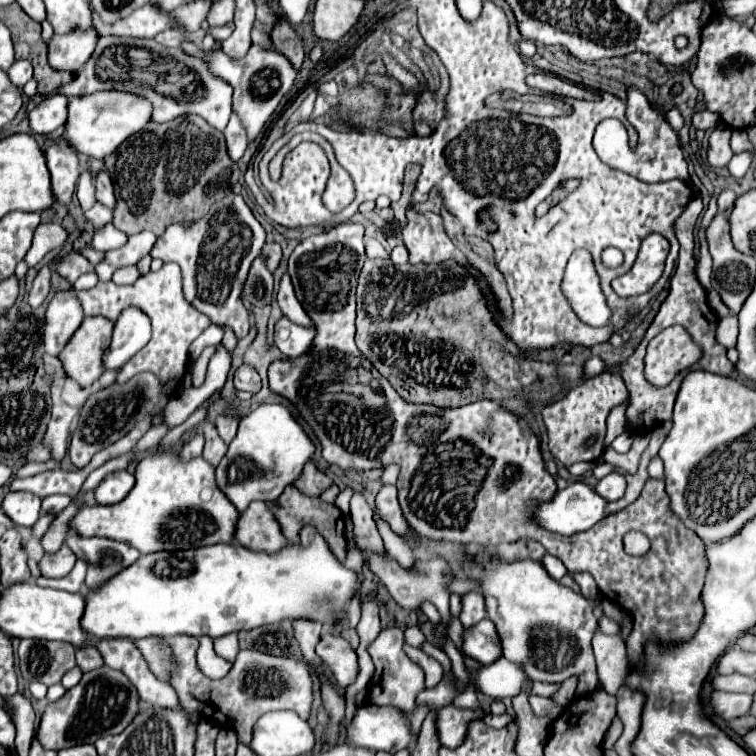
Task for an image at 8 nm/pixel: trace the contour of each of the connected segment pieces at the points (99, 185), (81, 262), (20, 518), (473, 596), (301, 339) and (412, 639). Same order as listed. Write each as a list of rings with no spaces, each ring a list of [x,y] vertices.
[[[100,171],[100,173],[96,175],[96,183],[94,183],[94,185],[96,185],[96,199],[98,199],[102,205],[114,209],[114,189],[112,189],[110,175],[108,175],[106,171]]]
[[[68,253],[66,257],[54,261],[54,269],[56,269],[64,279],[68,279],[70,283],[74,283],[80,275],[94,271],[94,265],[92,265],[84,255]]]
[[[10,491],[4,497],[2,511],[20,527],[32,527],[40,517],[40,497],[22,491]]]
[[[468,591],[462,595],[462,611],[458,615],[458,619],[462,621],[464,627],[472,627],[478,621],[482,621],[486,617],[486,605],[484,605],[484,597],[478,591]]]
[[[282,317],[276,323],[274,343],[286,355],[286,359],[296,359],[312,347],[314,335],[316,335],[316,331],[312,327],[300,327],[300,325],[292,323],[290,319]]]
[[[410,627],[410,629],[404,631],[404,635],[406,635],[406,641],[408,641],[412,647],[422,647],[422,643],[426,641],[424,633],[420,631],[420,627]]]

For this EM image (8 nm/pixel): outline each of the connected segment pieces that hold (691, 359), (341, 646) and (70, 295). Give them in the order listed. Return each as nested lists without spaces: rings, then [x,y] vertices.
[[[670,329],[668,349],[652,349],[652,359],[644,359],[644,379],[654,387],[668,385],[674,375],[700,359],[702,351],[684,329]]]
[[[322,635],[316,653],[320,659],[328,665],[332,671],[336,683],[346,689],[350,683],[354,683],[358,675],[358,657],[356,651],[350,647],[350,643],[344,637],[334,637],[334,635]]]
[[[74,289],[68,291],[58,291],[46,309],[44,317],[44,347],[46,353],[58,357],[58,353],[64,349],[68,343],[70,335],[80,327],[84,319],[82,305],[76,297]]]

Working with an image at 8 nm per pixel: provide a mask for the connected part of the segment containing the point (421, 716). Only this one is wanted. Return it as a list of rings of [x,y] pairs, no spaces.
[[[426,705],[416,706],[411,714],[411,731],[414,735],[418,735],[421,725],[428,714]]]

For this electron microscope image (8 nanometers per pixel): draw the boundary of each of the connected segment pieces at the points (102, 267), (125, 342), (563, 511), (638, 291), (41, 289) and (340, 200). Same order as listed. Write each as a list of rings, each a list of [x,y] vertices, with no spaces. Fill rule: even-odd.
[[[142,231],[138,235],[132,235],[124,247],[108,251],[106,259],[100,265],[96,265],[98,279],[110,281],[112,273],[116,269],[126,267],[126,265],[136,265],[142,257],[146,257],[150,253],[154,241],[156,241],[156,235],[152,231]]]
[[[136,307],[122,311],[114,325],[110,347],[102,355],[104,369],[120,369],[150,341],[150,319]]]
[[[576,481],[576,483],[568,485],[566,489],[558,491],[554,495],[554,499],[550,499],[550,501],[530,501],[528,515],[534,523],[538,523],[544,529],[550,529],[560,535],[574,535],[574,533],[594,527],[604,517],[604,507],[606,507],[606,501],[594,491],[592,485],[584,485],[584,483]]]
[[[652,233],[642,241],[638,259],[634,267],[622,277],[617,277],[611,282],[615,293],[620,297],[634,297],[646,293],[662,275],[664,271],[664,261],[668,255],[670,243],[666,237]]]
[[[44,265],[44,267],[40,269],[38,277],[36,277],[34,283],[32,283],[32,289],[30,289],[30,295],[28,295],[28,305],[30,305],[32,309],[40,307],[42,301],[46,299],[48,291],[50,291],[50,269],[48,269],[48,265]]]
[[[326,145],[324,147],[324,153],[330,163],[330,177],[326,183],[326,189],[324,189],[324,195],[322,195],[322,203],[328,207],[328,211],[332,213],[338,213],[342,211],[344,207],[348,207],[354,199],[354,187],[346,187],[346,183],[352,183],[348,171],[344,171],[336,157],[334,157],[334,151],[332,151],[332,145]]]

